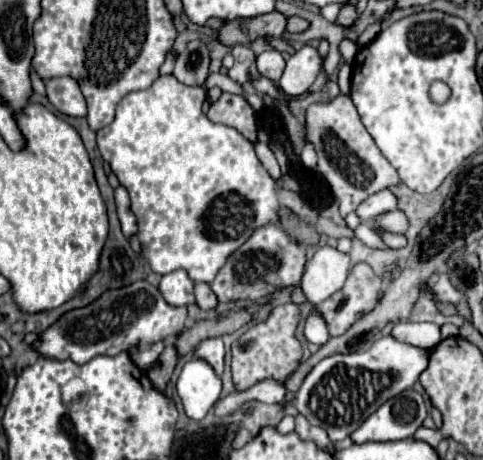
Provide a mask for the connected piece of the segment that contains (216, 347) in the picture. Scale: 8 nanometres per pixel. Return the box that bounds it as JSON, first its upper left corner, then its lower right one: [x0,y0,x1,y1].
[194,338,224,376]

